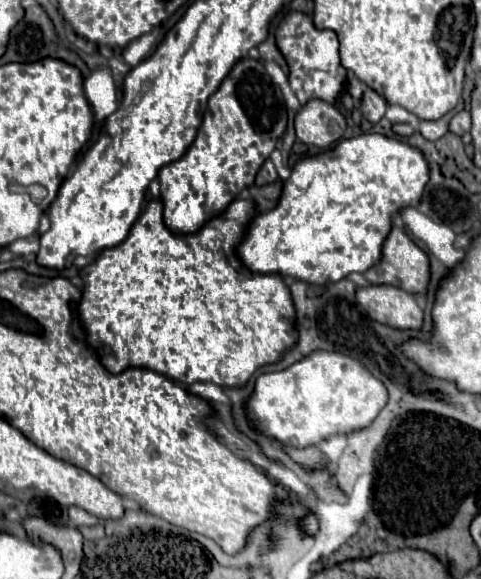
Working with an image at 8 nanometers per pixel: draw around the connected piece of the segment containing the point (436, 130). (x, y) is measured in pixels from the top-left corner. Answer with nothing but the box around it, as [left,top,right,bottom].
[419,101,464,141]

